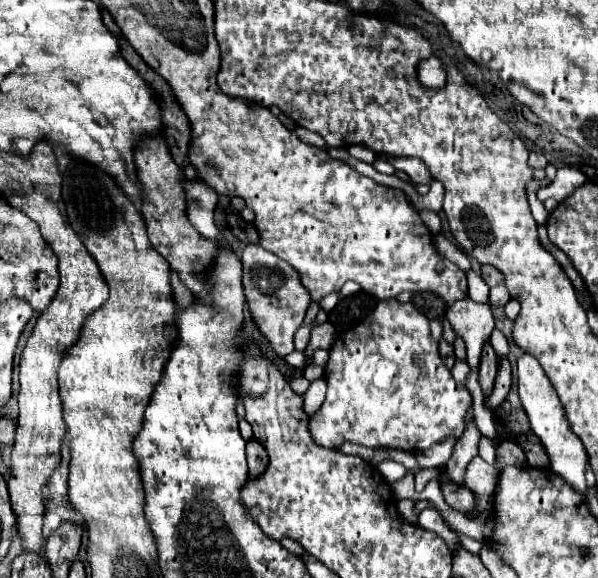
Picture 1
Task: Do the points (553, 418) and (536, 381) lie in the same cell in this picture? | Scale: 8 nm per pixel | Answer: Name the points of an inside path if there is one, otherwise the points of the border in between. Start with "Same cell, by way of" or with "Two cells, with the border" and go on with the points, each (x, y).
Same cell, by way of (539, 399)

